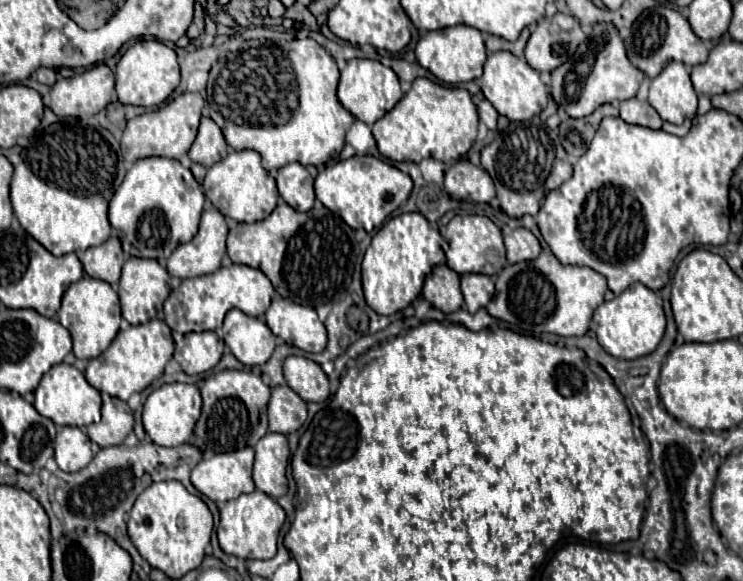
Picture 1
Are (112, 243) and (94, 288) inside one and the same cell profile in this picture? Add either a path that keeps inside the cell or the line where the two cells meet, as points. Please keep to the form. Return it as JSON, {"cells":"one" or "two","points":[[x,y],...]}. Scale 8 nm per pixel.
{"cells":"two","points":[[84,274],[89,275],[89,277],[93,277],[93,279],[101,279],[101,281],[106,281],[107,283],[109,283],[109,285],[115,287]]}

